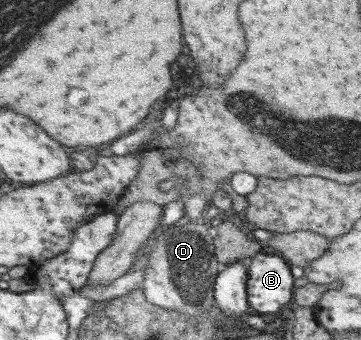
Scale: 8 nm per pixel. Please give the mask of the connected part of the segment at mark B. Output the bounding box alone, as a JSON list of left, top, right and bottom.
[248,252,295,313]

